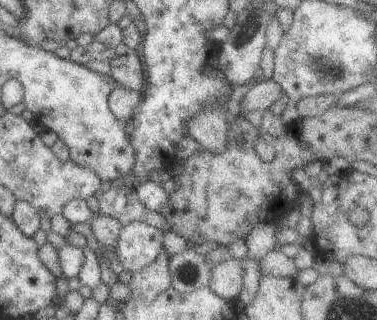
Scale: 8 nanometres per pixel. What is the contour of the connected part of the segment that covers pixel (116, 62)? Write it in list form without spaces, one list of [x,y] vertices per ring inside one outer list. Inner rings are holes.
[[[137,51],[114,56],[110,60],[110,70],[108,70],[107,75],[124,88],[131,91],[142,91],[145,76]]]

